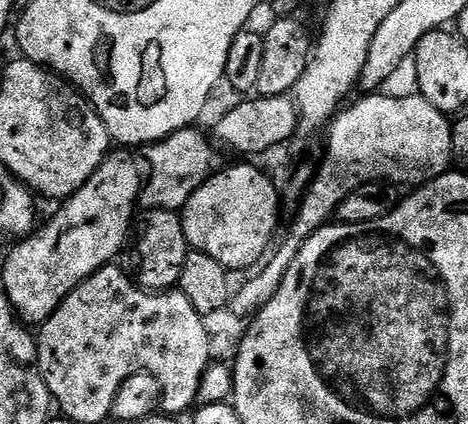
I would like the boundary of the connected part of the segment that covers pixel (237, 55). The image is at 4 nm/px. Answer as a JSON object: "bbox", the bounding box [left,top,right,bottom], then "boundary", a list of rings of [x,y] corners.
{"bbox":[224,17,312,98],"boundary":[[[287,17],[287,18],[275,18],[273,20],[272,25],[266,31],[266,40],[262,41],[261,37],[254,31],[250,31],[251,29],[244,29],[240,33],[233,38],[232,45],[229,46],[228,57],[226,58],[226,73],[224,78],[230,81],[234,87],[234,91],[236,92],[240,87],[248,88],[249,92],[253,92],[255,89],[259,96],[266,98],[268,96],[278,96],[293,92],[295,85],[297,85],[298,79],[300,79],[300,75],[304,73],[304,69],[307,67],[310,61],[311,52],[312,52],[312,35],[310,39],[310,35],[305,31],[304,28],[301,27],[300,24],[297,23],[297,18]]]}

